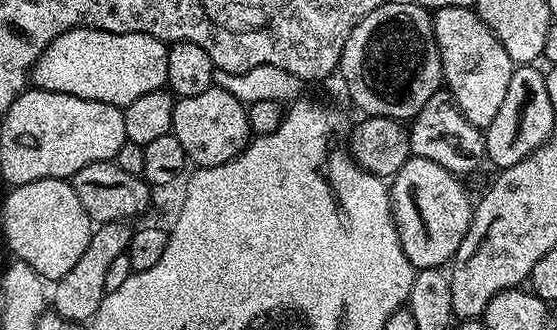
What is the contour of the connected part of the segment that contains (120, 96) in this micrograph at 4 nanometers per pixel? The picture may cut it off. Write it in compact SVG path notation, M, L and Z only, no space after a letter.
M94 27L64 31L35 61L31 72L34 88L67 93L80 99L99 101L124 109L143 93L160 91L167 84L166 40L143 33L111 33Z

